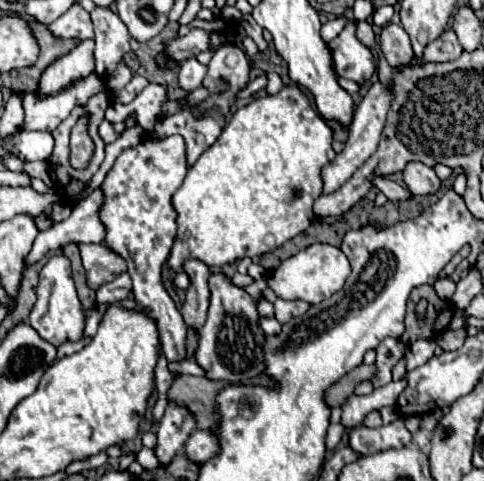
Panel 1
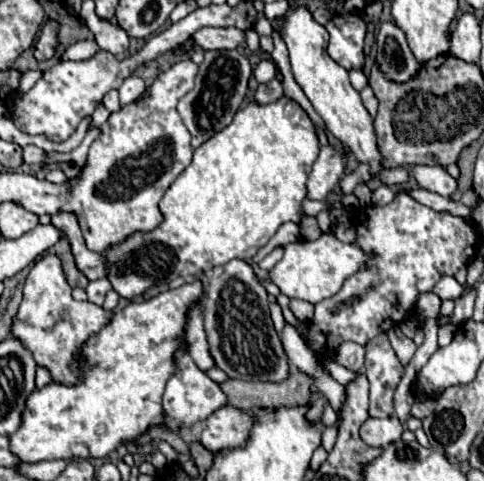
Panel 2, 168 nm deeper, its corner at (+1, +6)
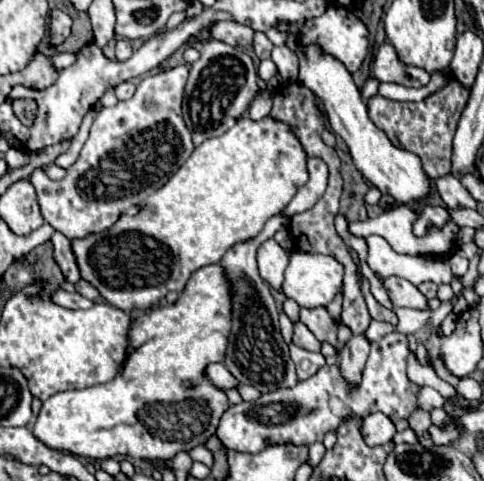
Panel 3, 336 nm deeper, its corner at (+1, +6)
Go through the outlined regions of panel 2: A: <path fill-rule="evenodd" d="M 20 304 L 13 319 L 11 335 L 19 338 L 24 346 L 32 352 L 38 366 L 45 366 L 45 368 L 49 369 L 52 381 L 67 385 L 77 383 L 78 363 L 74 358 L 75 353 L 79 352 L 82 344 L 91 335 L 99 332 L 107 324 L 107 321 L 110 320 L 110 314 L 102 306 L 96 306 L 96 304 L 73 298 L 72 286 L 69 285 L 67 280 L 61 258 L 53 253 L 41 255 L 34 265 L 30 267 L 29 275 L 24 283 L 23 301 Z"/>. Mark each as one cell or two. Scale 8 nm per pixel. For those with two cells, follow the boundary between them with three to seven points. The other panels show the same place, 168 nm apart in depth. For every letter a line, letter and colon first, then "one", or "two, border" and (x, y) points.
A: one

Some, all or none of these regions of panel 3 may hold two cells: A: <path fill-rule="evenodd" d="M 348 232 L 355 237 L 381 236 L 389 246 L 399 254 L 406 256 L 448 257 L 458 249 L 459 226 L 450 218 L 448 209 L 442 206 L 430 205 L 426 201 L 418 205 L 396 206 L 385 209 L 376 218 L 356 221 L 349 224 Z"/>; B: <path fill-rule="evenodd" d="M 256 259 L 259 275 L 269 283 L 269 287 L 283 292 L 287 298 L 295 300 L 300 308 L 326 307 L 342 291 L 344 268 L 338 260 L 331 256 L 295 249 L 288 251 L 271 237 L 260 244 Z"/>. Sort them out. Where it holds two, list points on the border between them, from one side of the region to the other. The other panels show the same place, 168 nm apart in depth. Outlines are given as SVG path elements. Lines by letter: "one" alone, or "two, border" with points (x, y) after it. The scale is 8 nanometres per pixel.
A: two, border (413, 206), (419, 216), (412, 231), (419, 236), (431, 225), (442, 225), (449, 217)
B: two, border (290, 251), (288, 262), (283, 272), (282, 291)

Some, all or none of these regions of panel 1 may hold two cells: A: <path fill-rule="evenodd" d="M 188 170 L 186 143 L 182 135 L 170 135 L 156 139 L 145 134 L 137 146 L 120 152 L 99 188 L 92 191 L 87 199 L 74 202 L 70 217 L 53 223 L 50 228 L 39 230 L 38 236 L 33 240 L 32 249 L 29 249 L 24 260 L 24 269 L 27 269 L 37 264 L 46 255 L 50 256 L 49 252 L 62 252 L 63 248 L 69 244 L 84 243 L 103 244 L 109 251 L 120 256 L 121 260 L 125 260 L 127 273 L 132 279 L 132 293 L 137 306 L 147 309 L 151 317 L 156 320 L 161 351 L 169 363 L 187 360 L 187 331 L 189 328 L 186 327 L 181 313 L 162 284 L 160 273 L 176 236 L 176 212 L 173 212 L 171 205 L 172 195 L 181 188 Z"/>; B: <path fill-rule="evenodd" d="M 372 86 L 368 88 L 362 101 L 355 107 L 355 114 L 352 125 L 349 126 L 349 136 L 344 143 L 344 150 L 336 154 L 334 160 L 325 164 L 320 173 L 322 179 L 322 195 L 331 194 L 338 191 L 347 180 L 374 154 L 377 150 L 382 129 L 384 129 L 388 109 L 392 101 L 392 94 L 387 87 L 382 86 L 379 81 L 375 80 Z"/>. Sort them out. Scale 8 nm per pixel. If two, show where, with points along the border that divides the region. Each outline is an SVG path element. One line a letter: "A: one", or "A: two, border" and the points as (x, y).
A: two, border (99, 188), (101, 200), (96, 214), (104, 228), (101, 243)
B: one

